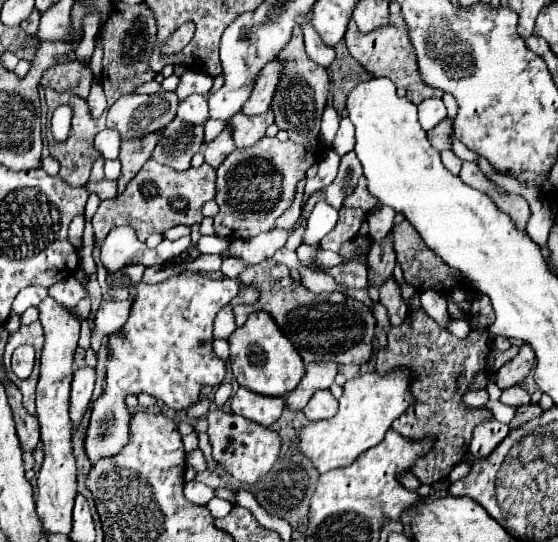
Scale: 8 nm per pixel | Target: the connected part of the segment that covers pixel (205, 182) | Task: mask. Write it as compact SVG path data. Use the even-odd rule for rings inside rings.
M153 158L145 162L139 174L127 184L123 194L113 200L103 200L91 220L95 228L97 242L103 242L111 228L115 226L131 226L137 232L139 240L147 240L151 234L165 234L169 228L177 224L199 224L203 220L201 206L207 200L215 198L215 170L205 162L199 168L189 168L185 172L175 172Z

